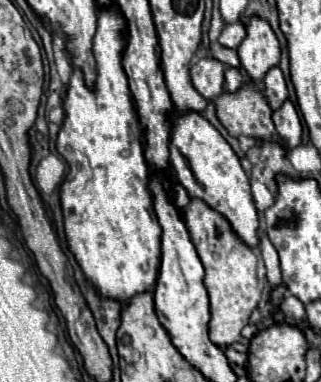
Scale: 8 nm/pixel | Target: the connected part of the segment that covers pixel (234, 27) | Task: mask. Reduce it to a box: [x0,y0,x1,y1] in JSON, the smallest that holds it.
[220,21,246,49]

